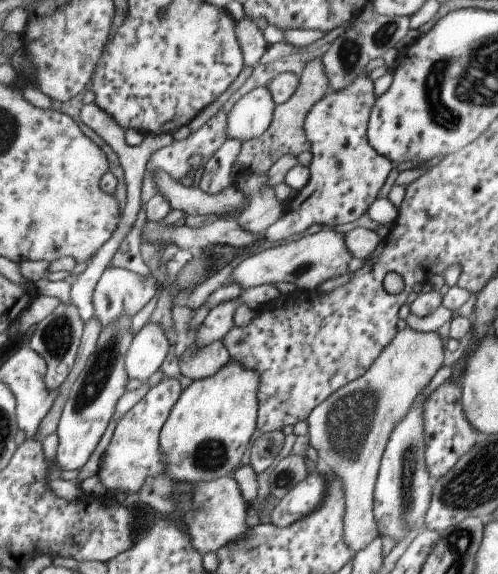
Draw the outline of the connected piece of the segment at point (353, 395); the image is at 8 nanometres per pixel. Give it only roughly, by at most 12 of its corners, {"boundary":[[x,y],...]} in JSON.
{"boundary":[[398,331],[308,417],[341,481],[344,543],[381,538],[374,489],[392,429],[442,368],[437,332]]}

